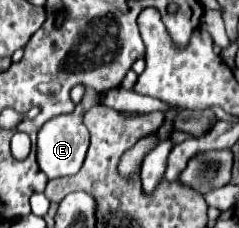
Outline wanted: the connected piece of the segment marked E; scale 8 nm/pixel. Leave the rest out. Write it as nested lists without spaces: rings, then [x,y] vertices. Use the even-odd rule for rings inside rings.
[[[84,86],[84,100],[76,106],[74,114],[66,114],[66,116],[56,116],[52,120],[48,120],[42,130],[38,132],[38,148],[36,148],[36,158],[40,164],[40,170],[48,176],[48,178],[60,178],[60,176],[72,176],[82,168],[82,162],[86,158],[86,150],[88,150],[88,130],[82,124],[82,112],[86,108],[90,108],[92,104],[96,104],[100,100],[100,94],[90,88]]]

